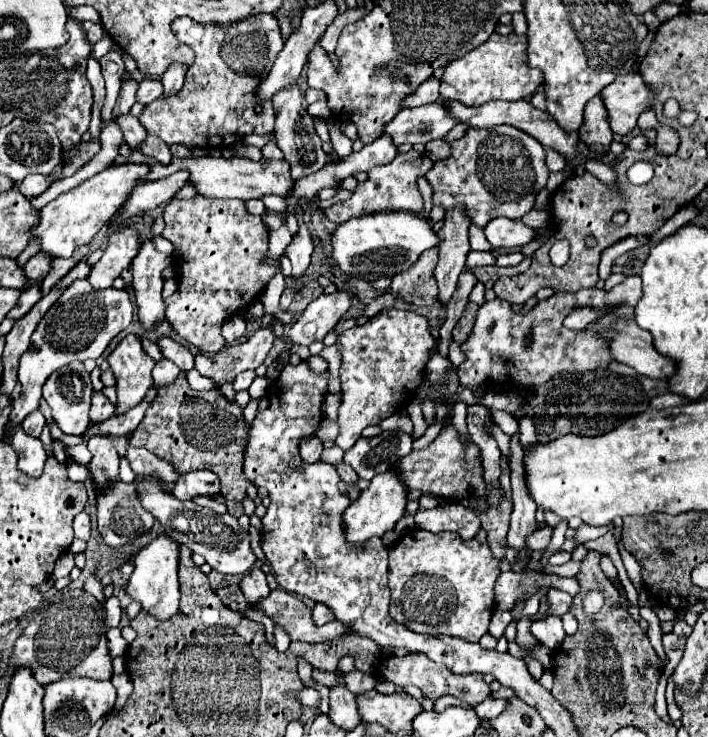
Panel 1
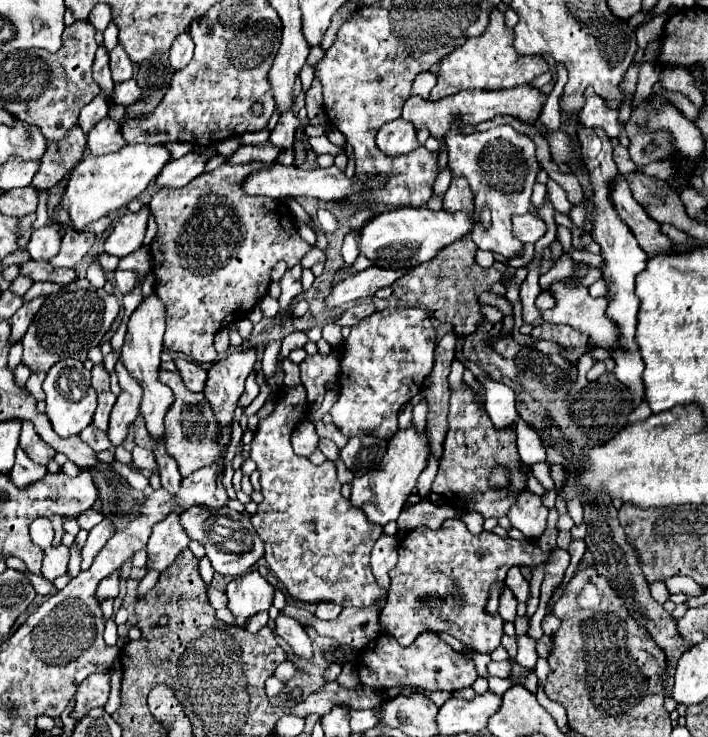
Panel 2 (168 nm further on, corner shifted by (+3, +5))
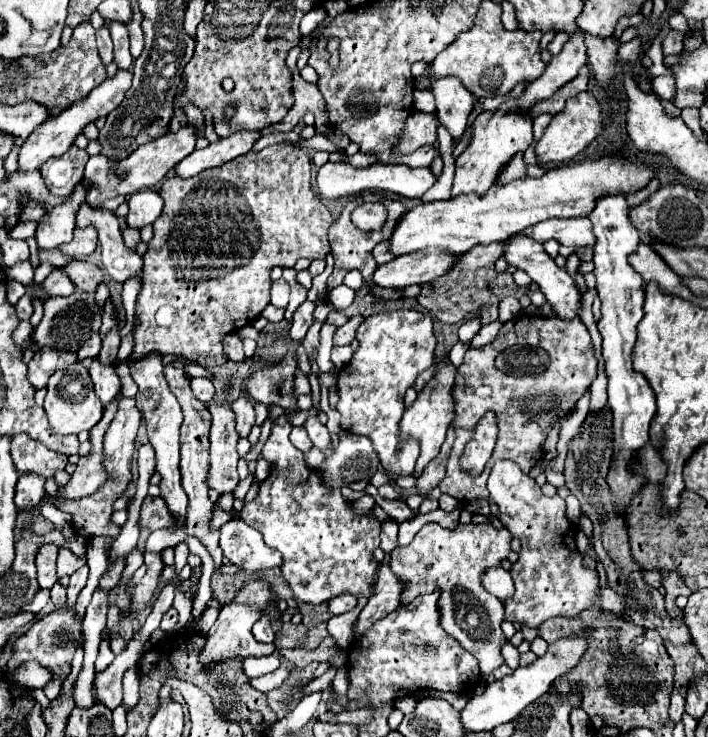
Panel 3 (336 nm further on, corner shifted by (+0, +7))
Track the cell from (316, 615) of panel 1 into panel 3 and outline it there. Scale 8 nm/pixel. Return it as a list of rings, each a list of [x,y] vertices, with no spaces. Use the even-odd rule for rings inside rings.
[[[344,594],[344,596],[336,596],[336,598],[332,598],[330,602],[328,602],[328,612],[330,614],[344,614],[344,612],[348,612],[348,610],[352,610],[354,606],[356,606],[356,598],[354,596],[350,596],[350,594]]]

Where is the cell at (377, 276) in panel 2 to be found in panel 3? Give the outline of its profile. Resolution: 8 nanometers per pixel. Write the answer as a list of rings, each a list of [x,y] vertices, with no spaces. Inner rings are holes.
[[[420,250],[378,266],[372,280],[382,288],[404,288],[410,284],[432,282],[434,278],[446,274],[454,262],[456,256],[442,254],[442,250]]]

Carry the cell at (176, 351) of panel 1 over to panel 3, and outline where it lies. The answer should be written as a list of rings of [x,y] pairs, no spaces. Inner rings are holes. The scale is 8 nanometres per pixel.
[[[192,378],[192,380],[190,380],[190,386],[192,386],[194,396],[196,396],[200,402],[208,404],[208,402],[214,398],[214,384],[212,384],[208,378]]]

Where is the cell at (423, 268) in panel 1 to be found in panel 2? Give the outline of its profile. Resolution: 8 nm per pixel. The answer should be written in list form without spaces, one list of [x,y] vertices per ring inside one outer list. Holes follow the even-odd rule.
[[[463,238],[447,246],[433,260],[411,268],[409,274],[397,280],[393,284],[393,296],[403,306],[423,308],[437,320],[449,322],[459,336],[473,334],[483,322],[483,314],[479,314],[477,298],[483,292],[491,290],[491,286],[501,280],[501,272],[497,272],[495,268],[481,268],[475,262],[475,252],[477,252],[477,246],[469,238]],[[443,302],[445,306],[455,306],[455,308],[443,308]]]

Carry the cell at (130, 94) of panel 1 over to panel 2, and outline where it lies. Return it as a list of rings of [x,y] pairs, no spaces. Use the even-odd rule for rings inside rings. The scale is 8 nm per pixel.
[[[117,44],[111,50],[111,72],[113,72],[113,82],[125,82],[133,76],[133,62],[123,52],[121,44]]]

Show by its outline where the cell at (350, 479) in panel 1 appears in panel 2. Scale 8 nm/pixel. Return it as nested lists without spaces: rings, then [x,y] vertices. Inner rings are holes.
[[[321,438],[321,440],[319,440],[319,450],[321,450],[329,460],[335,460],[335,458],[339,456],[339,448],[337,448],[335,442],[329,440],[329,438]]]

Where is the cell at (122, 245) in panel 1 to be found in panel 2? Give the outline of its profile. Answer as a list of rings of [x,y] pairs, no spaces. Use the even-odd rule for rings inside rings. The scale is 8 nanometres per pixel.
[[[141,206],[139,212],[135,214],[129,212],[123,218],[119,218],[105,242],[105,252],[123,258],[141,248],[147,230],[147,220],[149,220],[149,206]]]

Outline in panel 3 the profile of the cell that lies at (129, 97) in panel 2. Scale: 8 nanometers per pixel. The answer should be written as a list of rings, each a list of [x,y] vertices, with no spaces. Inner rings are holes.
[[[118,70],[118,74],[106,82],[102,82],[102,86],[94,88],[82,102],[74,102],[74,106],[62,110],[62,114],[58,114],[58,118],[46,120],[42,122],[20,146],[20,154],[18,154],[18,172],[32,172],[38,170],[48,158],[60,156],[62,152],[66,152],[74,138],[82,132],[82,128],[88,122],[94,122],[98,116],[108,116],[126,96],[128,88],[132,84],[132,72],[130,70]]]

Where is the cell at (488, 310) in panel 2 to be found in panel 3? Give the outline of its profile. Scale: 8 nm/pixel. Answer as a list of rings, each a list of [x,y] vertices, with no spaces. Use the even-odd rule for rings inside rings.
[[[509,296],[505,297],[499,303],[499,317],[498,320],[502,323],[511,320],[512,318],[516,318],[518,316],[519,311],[522,309],[520,302],[518,299]]]

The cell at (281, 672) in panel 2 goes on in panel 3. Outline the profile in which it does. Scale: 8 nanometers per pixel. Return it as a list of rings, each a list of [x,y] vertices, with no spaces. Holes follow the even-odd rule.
[[[278,652],[270,654],[270,656],[260,656],[260,658],[244,658],[244,670],[246,670],[246,676],[250,676],[250,678],[274,672],[278,668],[280,668]]]

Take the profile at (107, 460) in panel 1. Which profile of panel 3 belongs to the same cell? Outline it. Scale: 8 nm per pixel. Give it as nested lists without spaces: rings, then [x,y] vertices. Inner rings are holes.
[[[94,360],[90,366],[90,376],[94,382],[96,396],[104,406],[108,406],[120,394],[120,380],[114,372],[114,366],[102,366],[98,360]]]

